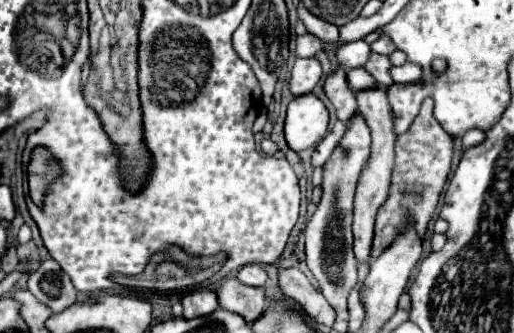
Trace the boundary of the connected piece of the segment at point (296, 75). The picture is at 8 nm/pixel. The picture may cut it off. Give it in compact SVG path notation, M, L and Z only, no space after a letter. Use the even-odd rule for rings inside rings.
M314 57L296 59L296 63L292 67L292 73L290 73L288 89L290 89L290 93L294 97L312 93L316 83L320 81L320 77L322 77L322 67L320 67L320 63Z

